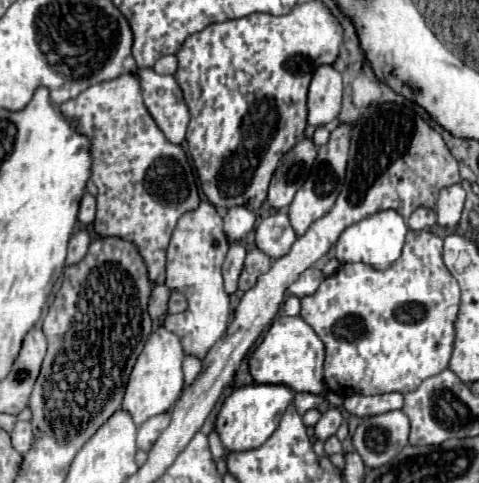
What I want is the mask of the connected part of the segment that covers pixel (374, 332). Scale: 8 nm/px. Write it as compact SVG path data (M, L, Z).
M410 230L402 256L390 268L376 270L362 262L340 264L340 268L320 284L316 294L302 298L300 316L324 342L324 384L330 392L340 396L374 396L384 392L406 394L416 390L422 380L448 368L454 346L458 302L458 282L442 262L442 238L428 230Z

